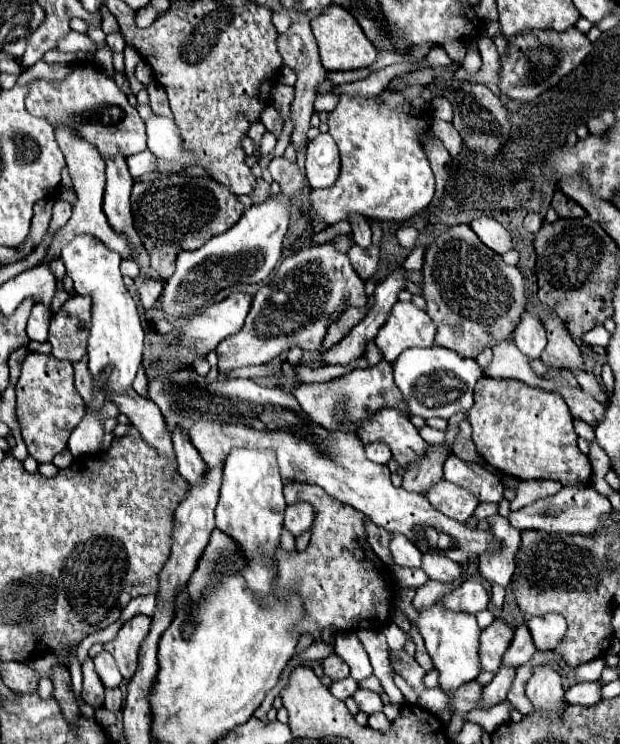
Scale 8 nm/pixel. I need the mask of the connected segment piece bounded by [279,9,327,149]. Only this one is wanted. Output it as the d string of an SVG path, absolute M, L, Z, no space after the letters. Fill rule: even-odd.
M301 9L301 19L297 23L292 23L285 35L279 35L279 53L283 57L283 63L287 67L291 67L295 73L297 73L297 83L295 83L295 99L291 103L291 115L293 115L293 123L295 123L295 129L293 129L293 135L291 135L291 141L295 145L295 149L303 147L305 141L307 141L307 131L309 131L309 119L311 115L315 113L313 109L313 101L317 97L317 87L325 81L327 77L327 71L323 69L321 65L321 59L319 59L319 47L317 47L317 41L311 33L310 19L305 15L305 11Z

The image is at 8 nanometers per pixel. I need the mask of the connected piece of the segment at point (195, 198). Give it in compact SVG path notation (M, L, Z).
M167 175L153 181L139 181L131 191L133 225L151 257L151 267L167 281L175 273L175 259L181 251L195 251L211 237L229 231L245 207L229 187L217 183L211 177L187 177Z

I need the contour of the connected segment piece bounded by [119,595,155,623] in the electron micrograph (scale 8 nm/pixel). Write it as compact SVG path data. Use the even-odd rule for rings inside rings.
M147 595L147 597L135 597L131 603L129 603L129 609L123 609L119 621L125 623L129 621L131 617L135 615L153 615L153 609L155 609L155 595Z

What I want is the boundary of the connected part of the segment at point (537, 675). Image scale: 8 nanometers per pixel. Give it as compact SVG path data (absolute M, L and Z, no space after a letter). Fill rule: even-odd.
M539 665L533 669L533 677L527 683L527 697L531 699L537 711L545 711L555 717L565 705L561 687L563 685L559 673L547 665Z

